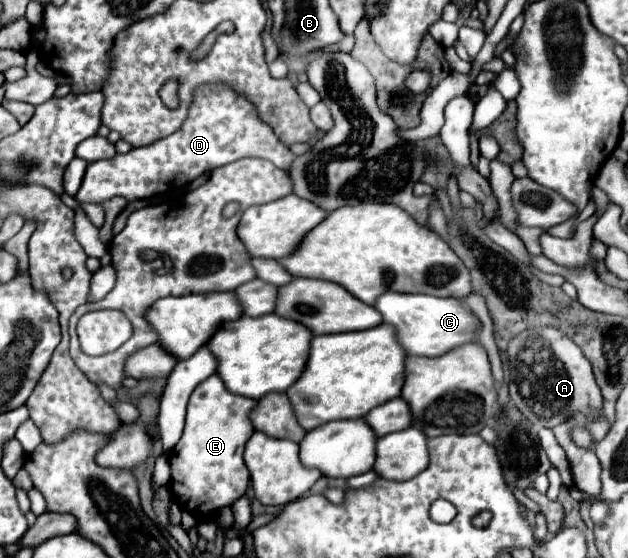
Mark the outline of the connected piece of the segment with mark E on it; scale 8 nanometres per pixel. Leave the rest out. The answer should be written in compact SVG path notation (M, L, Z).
M217 374L193 390L187 404L183 436L167 454L171 466L171 480L167 488L181 508L191 510L187 504L197 504L195 516L203 514L203 518L211 518L219 508L231 506L245 494L249 472L243 462L243 452L245 442L253 434L249 412L255 404L255 400L229 392Z

